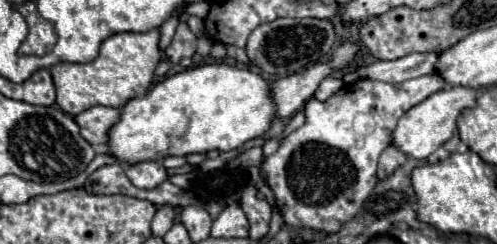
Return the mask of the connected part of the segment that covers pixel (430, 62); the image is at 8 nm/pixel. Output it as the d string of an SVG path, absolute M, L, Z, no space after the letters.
M411 53L407 57L395 59L395 61L377 61L373 65L365 65L361 69L355 69L353 73L347 73L343 77L345 83L353 83L357 79L377 79L387 83L401 83L413 77L423 77L429 73L435 73L439 53Z

